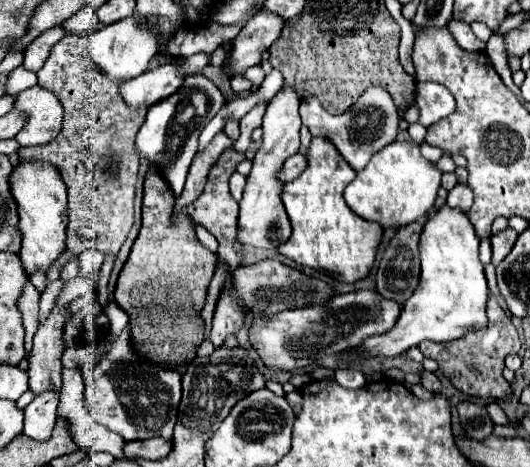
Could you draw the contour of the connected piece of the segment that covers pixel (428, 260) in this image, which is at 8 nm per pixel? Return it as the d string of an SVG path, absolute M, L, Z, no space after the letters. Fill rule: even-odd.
M442 206L434 216L428 216L420 234L420 262L422 276L416 292L406 300L398 316L396 326L380 336L366 338L358 348L346 350L350 358L360 356L400 356L408 348L418 346L422 340L448 342L462 338L470 328L484 328L488 286L484 276L484 266L478 260L478 236L468 220L466 212L460 208Z

